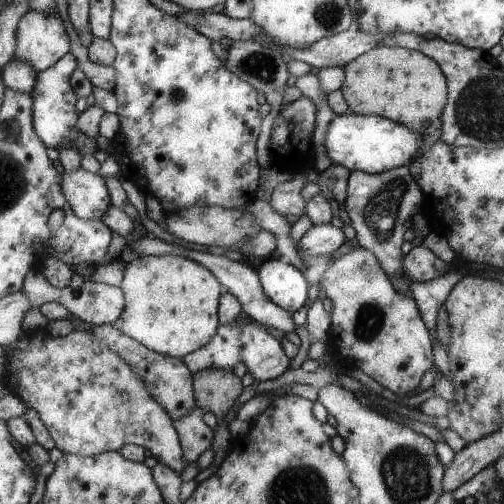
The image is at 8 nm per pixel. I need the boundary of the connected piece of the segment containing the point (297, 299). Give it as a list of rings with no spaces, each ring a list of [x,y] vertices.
[[[274,255],[258,269],[268,297],[291,314],[309,304],[309,281],[295,261]]]

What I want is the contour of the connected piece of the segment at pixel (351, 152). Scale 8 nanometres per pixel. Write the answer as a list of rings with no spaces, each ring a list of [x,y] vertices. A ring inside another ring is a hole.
[[[349,112],[337,115],[326,132],[324,146],[332,163],[345,165],[351,171],[382,173],[411,164],[421,152],[422,138],[404,124],[382,116],[358,115]]]

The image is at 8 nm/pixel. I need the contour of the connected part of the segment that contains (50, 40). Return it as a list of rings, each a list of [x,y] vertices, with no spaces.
[[[31,9],[21,19],[18,26],[16,54],[13,59],[23,59],[31,63],[39,74],[54,67],[63,56],[68,54],[69,50],[71,50],[71,40],[69,40],[69,34],[67,34],[67,28],[65,28],[65,22],[61,20],[61,16]]]

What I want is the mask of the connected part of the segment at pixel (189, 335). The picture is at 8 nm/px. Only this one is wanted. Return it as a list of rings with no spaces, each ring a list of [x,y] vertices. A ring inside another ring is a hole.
[[[175,255],[138,256],[126,265],[120,287],[126,296],[126,307],[114,325],[158,353],[181,359],[211,342],[221,326],[220,300],[227,288],[205,265],[190,258]]]

